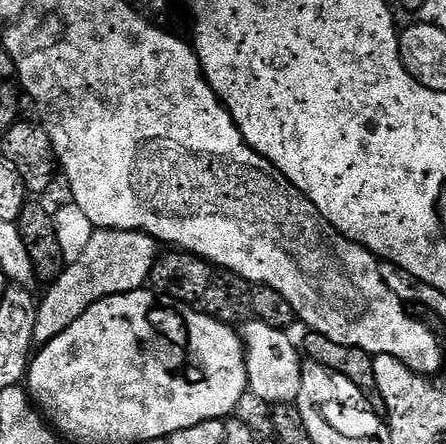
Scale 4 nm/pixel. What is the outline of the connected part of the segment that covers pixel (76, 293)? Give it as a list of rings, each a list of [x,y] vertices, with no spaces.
[[[94,229],[83,256],[66,265],[60,276],[52,279],[50,286],[53,287],[46,292],[45,299],[40,299],[33,333],[34,343],[44,344],[55,340],[55,336],[71,328],[71,324],[75,324],[75,320],[79,320],[79,316],[83,316],[83,312],[87,312],[87,308],[99,300],[142,289],[150,281],[158,257],[157,239],[144,234],[142,230]]]

